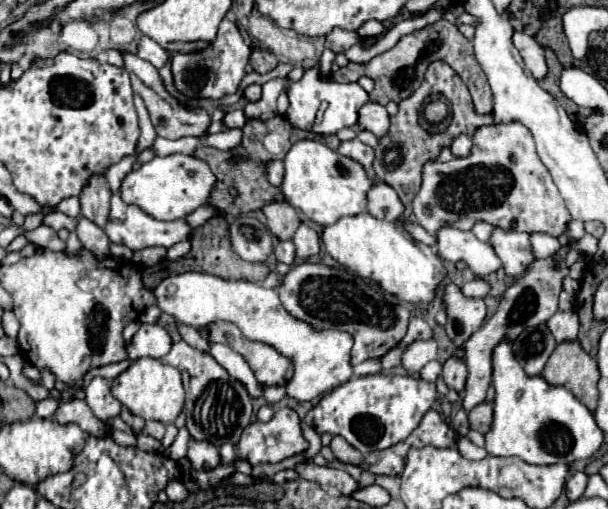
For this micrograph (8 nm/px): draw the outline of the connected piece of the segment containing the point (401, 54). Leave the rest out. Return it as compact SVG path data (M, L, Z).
M438 20L422 30L416 30L414 34L402 36L394 48L372 58L368 64L352 64L350 62L348 66L340 68L338 72L332 72L332 80L334 82L356 82L360 76L368 76L376 84L374 90L370 92L370 100L386 106L390 100L400 102L400 100L412 96L412 92L416 92L420 88L424 72L434 60L444 60L466 82L466 86L472 94L476 112L480 112L480 114L492 112L492 90L488 86L488 80L486 80L480 64L474 58L472 42L468 38L464 38L452 22L446 22L446 20Z

